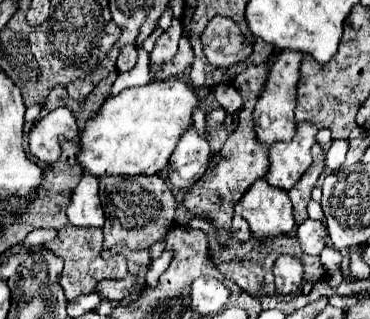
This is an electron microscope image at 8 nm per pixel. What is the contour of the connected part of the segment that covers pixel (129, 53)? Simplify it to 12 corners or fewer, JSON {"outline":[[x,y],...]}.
{"outline":[[124,46],[118,55],[119,72],[132,70],[137,62],[137,50]]}

